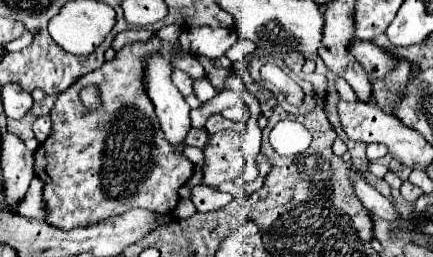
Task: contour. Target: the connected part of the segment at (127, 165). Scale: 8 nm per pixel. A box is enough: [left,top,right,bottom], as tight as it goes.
[34,36,194,230]

